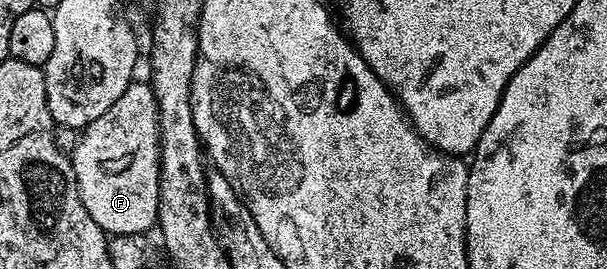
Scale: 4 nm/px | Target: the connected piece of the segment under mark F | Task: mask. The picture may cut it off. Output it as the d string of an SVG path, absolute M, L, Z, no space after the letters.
M133 83L105 115L93 119L78 137L79 142L75 150L70 150L69 156L81 203L85 203L85 211L89 211L93 223L97 223L104 233L120 237L143 235L146 229L154 230L159 219L159 116L157 99L150 84Z

